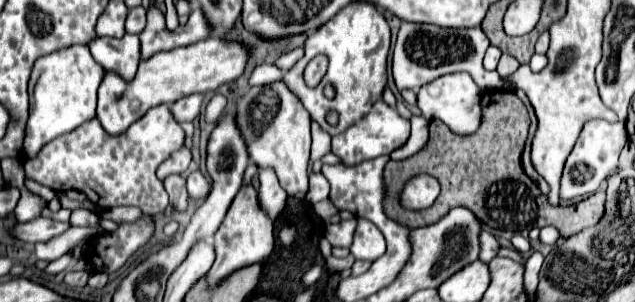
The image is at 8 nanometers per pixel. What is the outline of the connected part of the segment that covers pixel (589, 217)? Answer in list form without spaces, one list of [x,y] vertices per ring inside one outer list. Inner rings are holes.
[[[486,91],[482,95],[482,125],[474,135],[468,137],[460,137],[456,133],[452,133],[442,121],[434,119],[430,123],[430,141],[428,145],[414,157],[404,159],[404,161],[388,161],[386,169],[384,169],[384,179],[388,185],[388,199],[384,199],[384,209],[388,213],[388,217],[410,225],[410,227],[424,227],[424,225],[432,225],[438,219],[442,219],[450,209],[454,207],[468,207],[472,209],[478,219],[484,223],[484,227],[488,229],[502,229],[502,231],[512,231],[512,233],[526,233],[532,227],[546,227],[552,225],[560,231],[562,237],[572,237],[580,231],[584,231],[586,227],[594,227],[602,217],[604,217],[604,209],[606,209],[606,191],[598,191],[594,195],[590,195],[588,199],[574,203],[574,205],[552,205],[548,201],[548,197],[544,193],[540,193],[538,185],[524,173],[522,169],[522,151],[526,145],[526,137],[528,137],[528,127],[530,127],[530,117],[528,111],[524,107],[524,103],[510,91]],[[400,171],[414,171],[414,175],[432,175],[438,179],[442,191],[438,195],[438,199],[434,201],[432,207],[426,209],[404,209],[400,205],[398,199],[398,191],[400,191]]]

